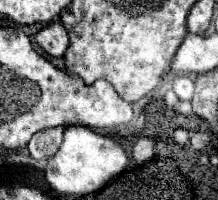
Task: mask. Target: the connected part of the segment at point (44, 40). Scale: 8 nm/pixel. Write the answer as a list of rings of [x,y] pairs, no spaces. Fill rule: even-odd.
[[[58,20],[50,22],[36,34],[36,44],[52,58],[62,58],[68,48],[68,42],[68,32]]]

